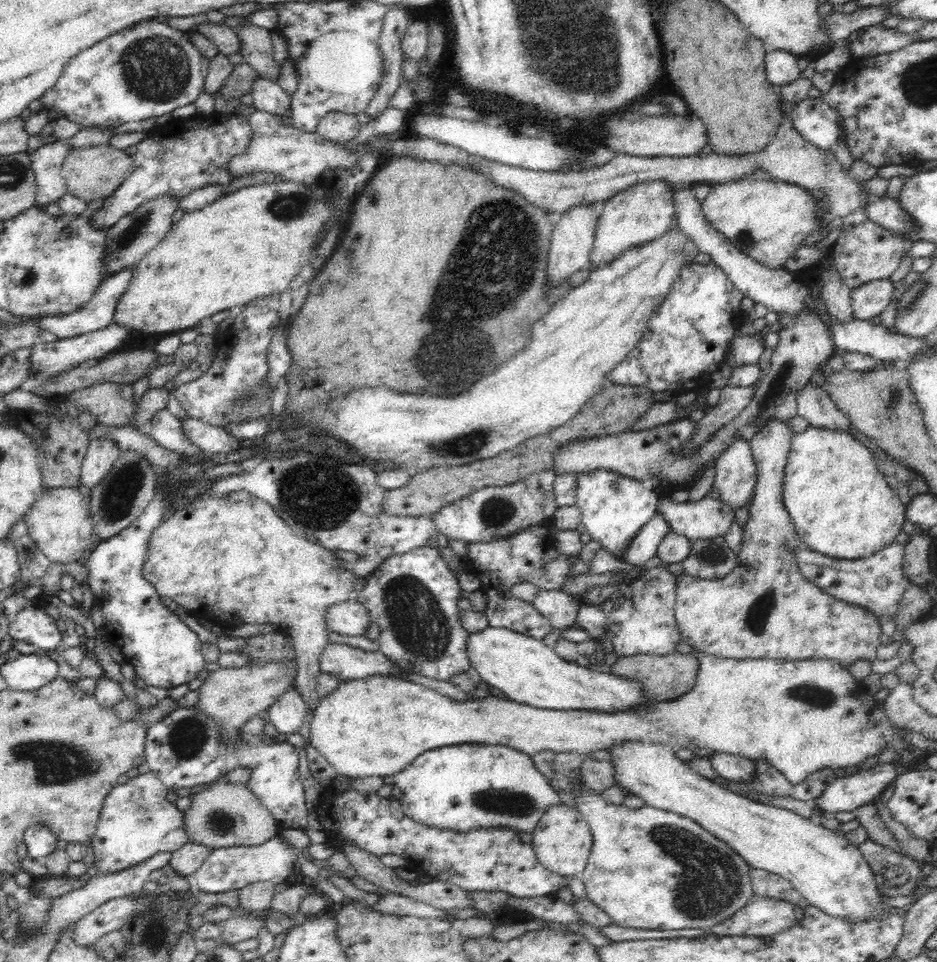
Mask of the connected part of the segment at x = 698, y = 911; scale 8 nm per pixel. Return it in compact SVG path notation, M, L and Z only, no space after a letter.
M580 786L575 792L575 809L581 812L584 819L588 822L593 836L593 845L586 863L585 869L580 873L580 880L584 883L586 898L599 906L611 918L611 922L624 928L640 928L644 930L683 930L686 928L712 928L720 922L730 918L734 912L746 906L748 901L755 895L752 890L752 879L750 879L751 866L736 853L728 843L720 840L716 835L707 832L700 824L686 818L680 814L674 814L666 810L660 810L648 805L642 808L631 809L622 805L613 805L606 802L599 794L586 786Z

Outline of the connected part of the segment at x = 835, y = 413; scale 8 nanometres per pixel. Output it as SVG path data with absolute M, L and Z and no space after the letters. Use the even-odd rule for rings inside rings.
M806 384L798 392L797 414L806 418L812 427L826 428L850 434L850 428L855 428L850 417L844 414L829 394L821 387Z

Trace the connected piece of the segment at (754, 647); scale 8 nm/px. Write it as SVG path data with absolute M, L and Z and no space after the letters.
M770 420L749 443L757 468L756 486L748 507L748 520L743 528L742 547L736 566L724 578L704 580L682 573L677 576L675 617L682 635L681 641L696 651L718 658L767 658L781 661L828 659L847 667L856 660L876 660L876 648L881 645L882 627L878 617L863 606L853 605L812 585L796 565L796 548L802 547L794 529L792 517L783 501L783 483L787 456L795 432L787 422Z

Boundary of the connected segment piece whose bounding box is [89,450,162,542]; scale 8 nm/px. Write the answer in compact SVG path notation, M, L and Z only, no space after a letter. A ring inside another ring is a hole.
M122 450L112 470L106 474L106 478L90 493L90 515L94 523L94 536L96 542L116 536L121 530L130 526L142 514L148 506L154 494L157 493L158 476L162 472L146 458L135 450Z

